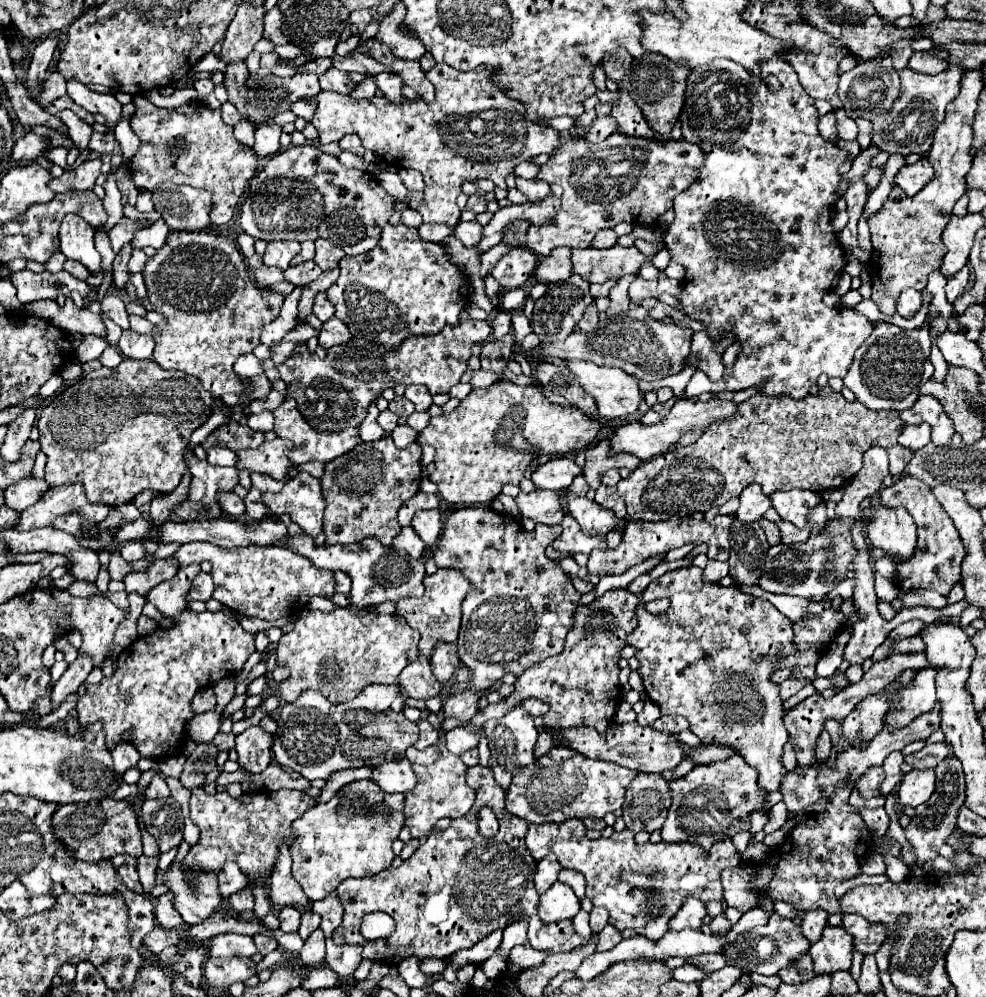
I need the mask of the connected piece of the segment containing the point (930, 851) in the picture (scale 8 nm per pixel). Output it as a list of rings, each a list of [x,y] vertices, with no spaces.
[[[948,756],[944,762],[936,766],[936,792],[928,802],[916,808],[914,818],[910,824],[904,828],[906,840],[910,842],[914,856],[916,856],[916,866],[924,866],[928,860],[934,860],[938,856],[938,850],[942,844],[946,844],[946,838],[956,830],[956,814],[958,808],[964,804],[964,772],[962,764],[958,758]]]

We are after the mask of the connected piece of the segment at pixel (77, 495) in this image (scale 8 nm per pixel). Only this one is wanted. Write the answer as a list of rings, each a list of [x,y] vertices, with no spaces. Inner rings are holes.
[[[66,484],[44,492],[44,496],[32,504],[32,508],[26,508],[20,514],[20,524],[16,524],[14,530],[24,532],[50,526],[58,516],[66,516],[66,512],[80,512],[80,516],[86,520],[100,522],[108,516],[110,508],[104,504],[90,504],[82,484]]]

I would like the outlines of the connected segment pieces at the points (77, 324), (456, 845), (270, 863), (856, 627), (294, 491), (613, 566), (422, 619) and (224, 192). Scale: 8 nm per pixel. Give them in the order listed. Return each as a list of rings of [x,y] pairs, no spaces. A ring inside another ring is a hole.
[[[66,298],[64,306],[58,306],[56,300],[36,300],[32,304],[22,304],[20,308],[40,320],[64,328],[66,334],[106,336],[106,326],[100,314],[94,314],[88,308],[78,308],[72,298]]]
[[[470,766],[466,782],[476,790],[476,802],[466,816],[452,820],[446,830],[434,830],[398,868],[344,880],[336,888],[344,906],[342,924],[332,934],[336,944],[362,944],[364,958],[386,964],[398,964],[408,956],[446,958],[524,916],[528,916],[528,940],[536,950],[568,952],[588,942],[574,932],[570,922],[568,928],[550,928],[540,922],[536,914],[538,892],[534,888],[536,860],[524,844],[528,822],[506,810],[506,792],[494,782],[492,770],[488,766]],[[482,808],[490,808],[498,818],[500,830],[492,838],[478,832],[478,812]],[[374,910],[388,912],[396,922],[396,930],[388,938],[370,942],[362,938],[360,922],[362,916]]]
[[[200,788],[192,790],[190,798],[190,818],[200,828],[200,840],[190,846],[184,866],[198,866],[204,872],[218,874],[224,862],[232,860],[248,876],[250,882],[266,882],[278,862],[280,844],[292,844],[294,832],[292,822],[300,818],[316,800],[306,792],[298,790],[278,790],[278,792],[244,792],[238,798],[230,796],[208,796]]]
[[[852,528],[852,540],[854,540],[854,544],[856,544],[856,550],[858,550],[858,556],[854,558],[854,564],[856,564],[856,568],[854,568],[854,580],[856,580],[856,590],[854,590],[854,596],[852,596],[852,600],[854,600],[854,606],[856,606],[856,612],[858,612],[858,622],[856,624],[852,624],[852,638],[850,638],[850,642],[846,644],[846,648],[844,648],[844,660],[848,660],[850,664],[862,664],[868,656],[872,656],[872,652],[888,638],[888,632],[890,630],[894,630],[900,624],[907,622],[911,619],[919,619],[922,620],[925,624],[930,624],[942,616],[946,617],[957,617],[960,616],[961,613],[969,606],[969,603],[966,599],[963,599],[957,603],[947,605],[941,610],[936,610],[933,608],[926,608],[922,606],[917,606],[914,608],[902,608],[900,611],[896,613],[896,616],[888,621],[884,620],[882,616],[880,616],[880,612],[878,612],[878,608],[876,608],[876,602],[878,602],[878,598],[876,598],[876,592],[874,592],[874,572],[872,572],[872,568],[870,568],[870,552],[868,552],[868,546],[866,546],[866,540],[864,540],[864,532],[860,532],[860,528]]]
[[[306,472],[288,480],[278,494],[264,492],[262,504],[276,518],[288,514],[292,522],[298,524],[312,538],[322,532],[322,514],[326,504],[322,498],[320,480]]]
[[[718,514],[710,522],[694,520],[692,516],[670,518],[666,522],[648,522],[648,520],[638,520],[636,522],[636,520],[628,520],[620,546],[614,548],[614,550],[610,550],[610,548],[592,550],[590,552],[590,560],[588,560],[588,570],[590,570],[590,574],[596,574],[596,576],[624,574],[626,570],[630,570],[632,566],[636,566],[636,564],[640,564],[640,562],[644,562],[648,558],[666,554],[672,548],[680,548],[680,546],[686,546],[686,544],[706,546],[708,548],[706,556],[712,558],[712,560],[728,560],[728,554],[730,554],[730,528],[732,528],[734,520],[736,520],[734,514],[730,514],[730,516]]]
[[[440,568],[438,572],[424,578],[426,592],[422,598],[406,598],[396,604],[396,612],[406,618],[406,622],[422,634],[420,654],[430,656],[436,642],[456,642],[460,630],[460,604],[470,590],[468,578],[456,568]]]
[[[136,96],[133,97],[133,103],[136,104],[136,112],[132,114],[130,124],[132,124],[134,134],[140,138],[140,148],[132,156],[132,160],[128,164],[128,170],[132,174],[132,180],[134,180],[136,188],[152,192],[162,182],[188,184],[188,186],[204,188],[204,190],[212,192],[212,196],[214,196],[212,198],[212,212],[210,212],[212,214],[212,224],[216,224],[216,226],[226,224],[232,218],[234,206],[238,204],[240,196],[246,192],[246,186],[248,186],[248,182],[254,176],[254,170],[258,166],[254,150],[240,144],[234,138],[232,126],[222,122],[220,110],[210,110],[202,102],[190,102],[190,104],[180,106],[180,108],[158,108],[150,100],[146,100],[142,96]]]

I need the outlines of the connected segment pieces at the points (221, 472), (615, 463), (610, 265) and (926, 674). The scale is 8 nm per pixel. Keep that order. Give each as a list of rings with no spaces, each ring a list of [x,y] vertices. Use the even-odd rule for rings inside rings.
[[[184,452],[191,474],[191,486],[186,502],[176,508],[176,516],[182,520],[194,518],[218,518],[222,514],[216,494],[218,490],[234,490],[238,484],[236,468],[216,468],[206,460],[198,460],[192,452]]]
[[[606,436],[602,440],[598,440],[596,444],[592,444],[590,448],[586,448],[586,464],[584,464],[584,478],[588,480],[590,488],[598,488],[600,480],[604,476],[606,470],[610,468],[628,468],[628,470],[636,470],[640,468],[644,462],[632,454],[620,452],[616,456],[612,456],[612,452],[608,452],[608,440],[612,436]]]
[[[620,244],[608,250],[596,248],[574,248],[572,250],[572,264],[574,274],[580,274],[588,282],[606,282],[606,280],[620,280],[624,276],[636,276],[642,264],[652,262],[654,256],[642,254],[636,246],[624,248]]]
[[[924,668],[916,674],[916,678],[902,690],[890,696],[890,704],[898,702],[896,710],[892,714],[886,714],[884,722],[892,724],[896,728],[904,728],[908,722],[912,722],[916,716],[930,712],[936,704],[936,690],[934,690],[934,676],[938,674],[938,668]]]

